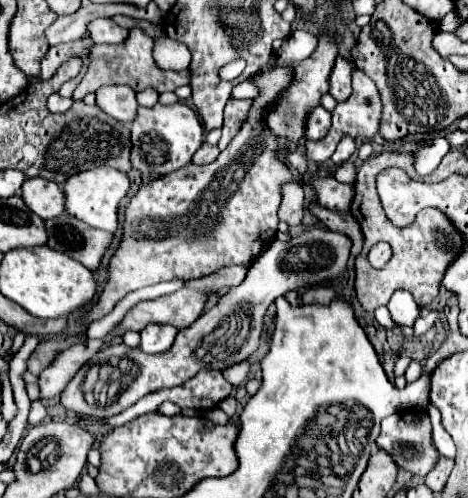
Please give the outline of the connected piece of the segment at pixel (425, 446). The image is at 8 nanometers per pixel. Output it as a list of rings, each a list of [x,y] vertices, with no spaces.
[[[407,409],[407,411],[399,411],[395,415],[389,415],[381,421],[381,433],[377,437],[377,445],[379,449],[387,451],[399,469],[411,473],[413,477],[425,479],[425,475],[435,469],[435,463],[439,461],[439,451],[433,443],[433,435],[431,435],[431,419],[429,415],[423,415],[415,409]]]

